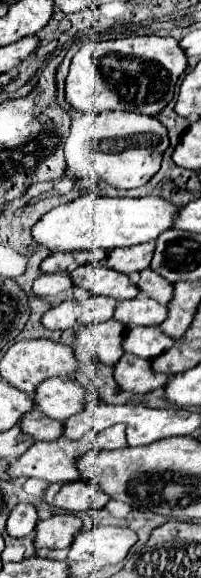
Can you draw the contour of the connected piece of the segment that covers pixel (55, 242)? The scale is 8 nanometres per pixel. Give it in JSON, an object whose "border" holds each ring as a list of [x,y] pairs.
{"border":[[[80,196],[68,204],[50,210],[38,224],[34,224],[32,234],[38,244],[48,246],[52,252],[74,252],[92,248],[112,250],[120,246],[134,246],[156,240],[162,232],[174,226],[178,210],[180,208],[174,202],[158,196],[144,198]]]}

